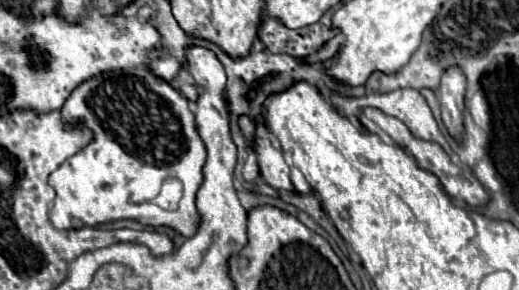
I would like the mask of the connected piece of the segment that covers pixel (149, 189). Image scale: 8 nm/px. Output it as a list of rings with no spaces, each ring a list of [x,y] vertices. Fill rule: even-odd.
[[[149,67],[107,71],[83,81],[65,101],[61,117],[67,129],[93,131],[93,141],[49,175],[49,185],[57,193],[53,209],[49,211],[49,221],[55,229],[71,229],[73,225],[95,227],[107,221],[135,219],[149,227],[171,227],[183,237],[195,235],[195,225],[199,225],[195,193],[203,181],[201,169],[205,161],[205,143],[197,133],[189,101],[173,85],[161,81]],[[167,175],[181,179],[183,193],[177,209],[163,209],[153,203],[153,199],[159,195],[161,181]]]

